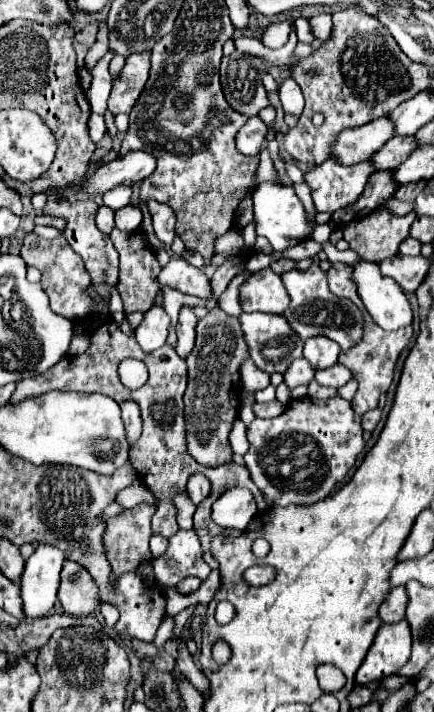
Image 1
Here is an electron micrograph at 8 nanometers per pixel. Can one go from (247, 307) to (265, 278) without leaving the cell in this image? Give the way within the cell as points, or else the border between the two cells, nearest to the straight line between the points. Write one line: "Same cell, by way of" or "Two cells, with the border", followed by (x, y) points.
Same cell, by way of (253, 293)

